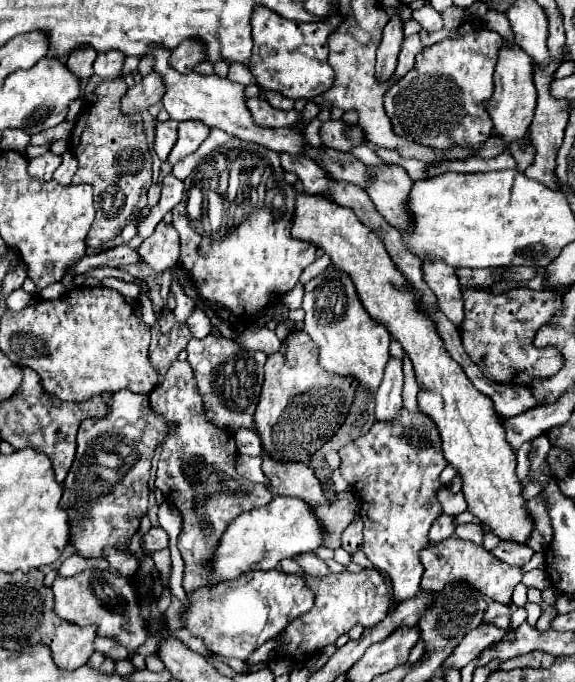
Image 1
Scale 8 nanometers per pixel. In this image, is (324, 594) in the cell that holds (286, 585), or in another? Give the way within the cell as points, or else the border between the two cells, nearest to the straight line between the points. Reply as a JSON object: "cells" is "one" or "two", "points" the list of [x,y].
{"cells":"two","points":[[275,639],[296,617],[302,616],[314,606],[314,594],[304,583],[303,578],[285,574],[278,569]]}

